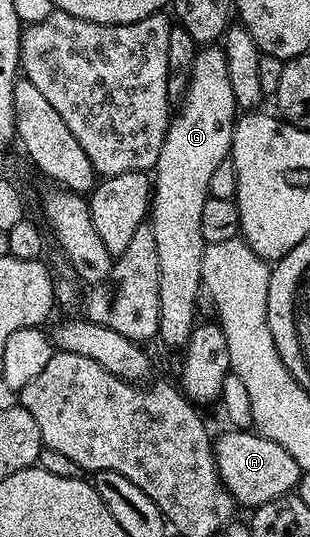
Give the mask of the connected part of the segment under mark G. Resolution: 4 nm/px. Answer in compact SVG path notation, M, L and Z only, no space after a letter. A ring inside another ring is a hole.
M208 44L197 53L192 69L188 91L182 99L184 107L180 115L168 124L166 140L154 167L150 225L154 232L154 248L158 248L158 320L160 321L159 341L168 346L184 348L192 336L192 327L197 325L196 301L202 298L202 283L206 278L204 269L204 248L202 236L203 206L209 196L210 176L218 164L229 161L232 153L232 133L236 127L238 107L234 91L230 88L230 72L226 72L226 56L216 44Z

